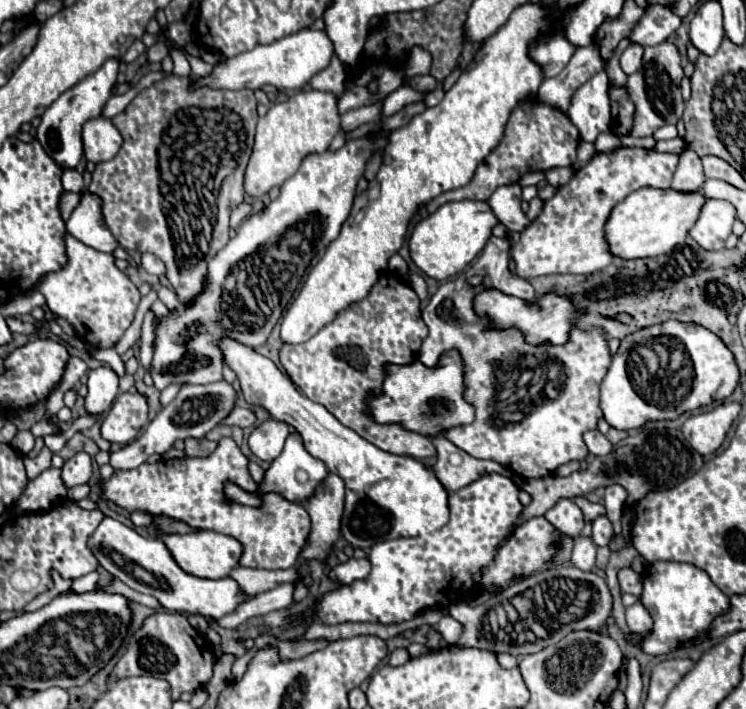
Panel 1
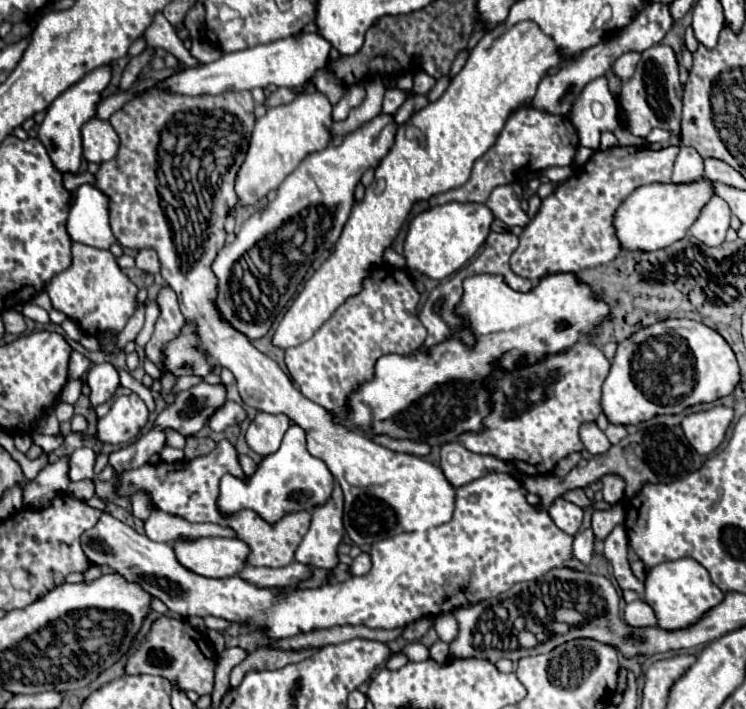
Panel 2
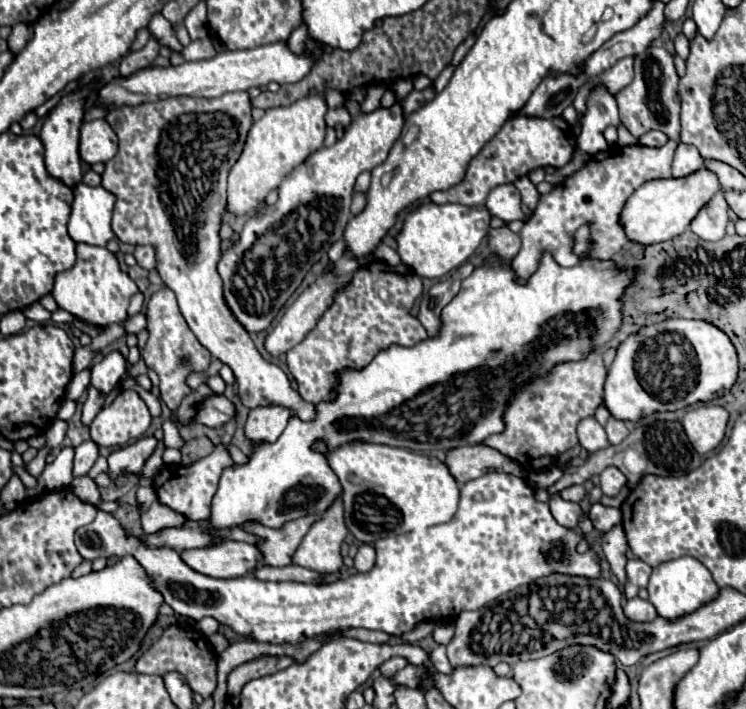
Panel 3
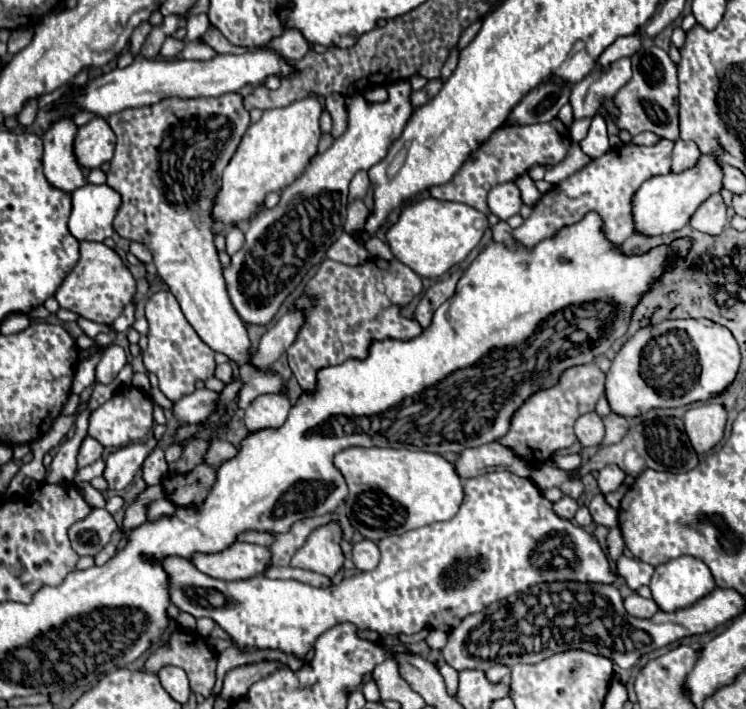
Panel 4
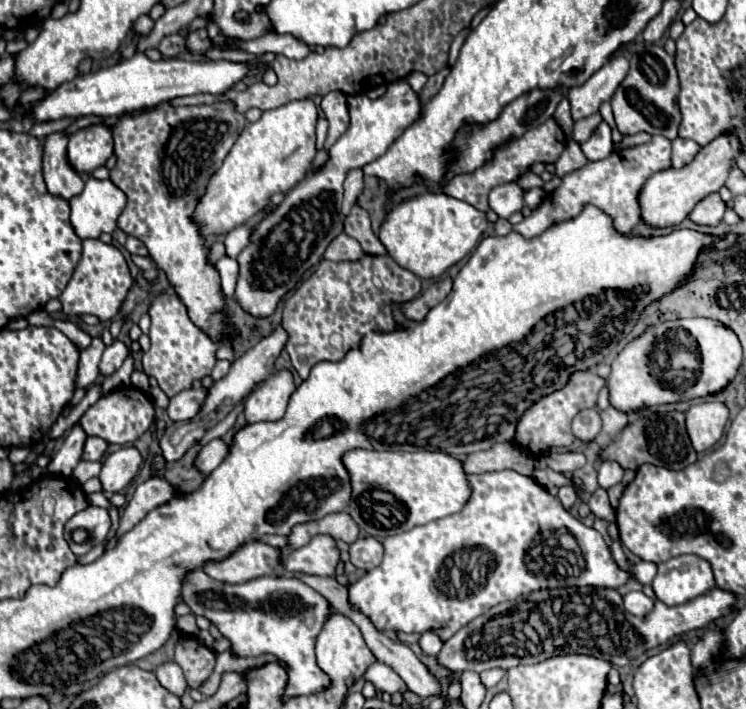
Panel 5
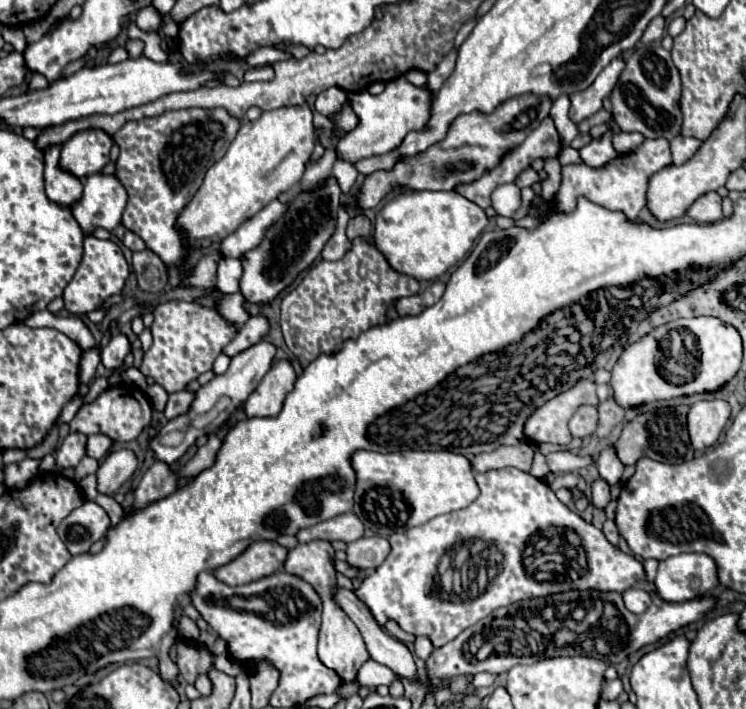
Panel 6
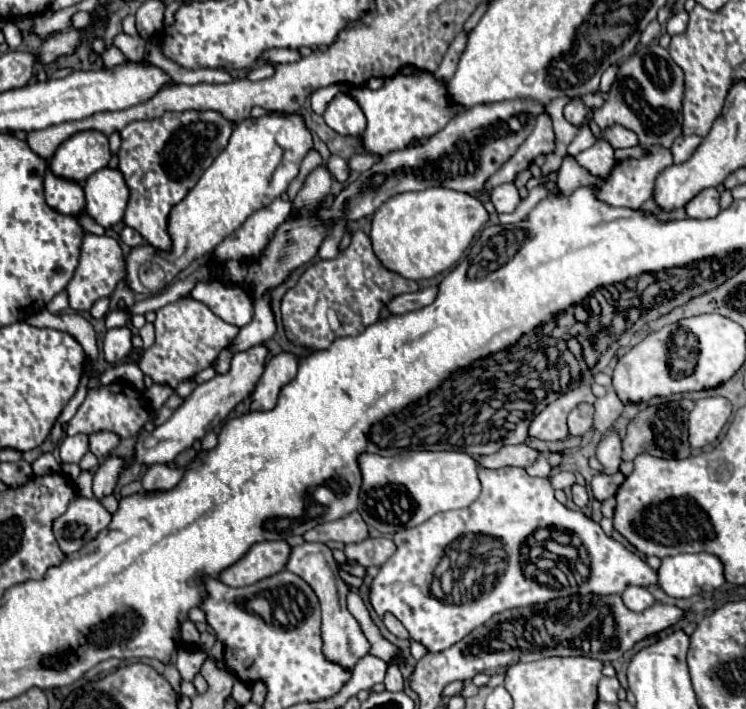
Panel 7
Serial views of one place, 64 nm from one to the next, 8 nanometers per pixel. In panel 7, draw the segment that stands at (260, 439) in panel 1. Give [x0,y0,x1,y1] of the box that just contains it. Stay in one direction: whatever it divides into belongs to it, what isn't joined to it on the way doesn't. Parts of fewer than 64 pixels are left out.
[252,352,298,410]

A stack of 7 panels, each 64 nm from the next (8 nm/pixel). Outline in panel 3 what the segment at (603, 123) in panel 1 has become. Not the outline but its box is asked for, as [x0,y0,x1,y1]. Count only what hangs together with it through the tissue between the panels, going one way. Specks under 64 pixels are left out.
[576,86,620,156]

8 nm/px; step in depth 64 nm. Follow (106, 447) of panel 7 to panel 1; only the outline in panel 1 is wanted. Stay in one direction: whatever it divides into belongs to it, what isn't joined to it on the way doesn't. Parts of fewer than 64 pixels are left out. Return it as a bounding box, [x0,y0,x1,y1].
[62,452,92,488]

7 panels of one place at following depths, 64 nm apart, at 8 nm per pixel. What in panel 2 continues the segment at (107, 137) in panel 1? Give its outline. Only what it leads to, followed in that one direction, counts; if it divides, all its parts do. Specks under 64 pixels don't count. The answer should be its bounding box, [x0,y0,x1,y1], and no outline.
[82,118,118,162]

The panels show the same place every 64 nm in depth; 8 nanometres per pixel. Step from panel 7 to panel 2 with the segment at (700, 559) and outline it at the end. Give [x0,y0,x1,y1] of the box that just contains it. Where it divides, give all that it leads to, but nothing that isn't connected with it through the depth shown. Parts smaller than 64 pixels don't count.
[644,558,724,630]

